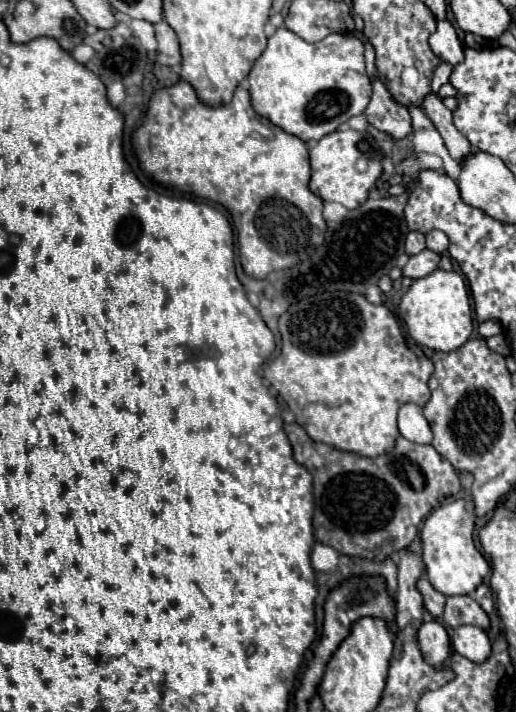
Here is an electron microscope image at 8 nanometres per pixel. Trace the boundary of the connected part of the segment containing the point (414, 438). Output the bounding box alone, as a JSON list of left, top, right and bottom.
[399,404,433,444]

